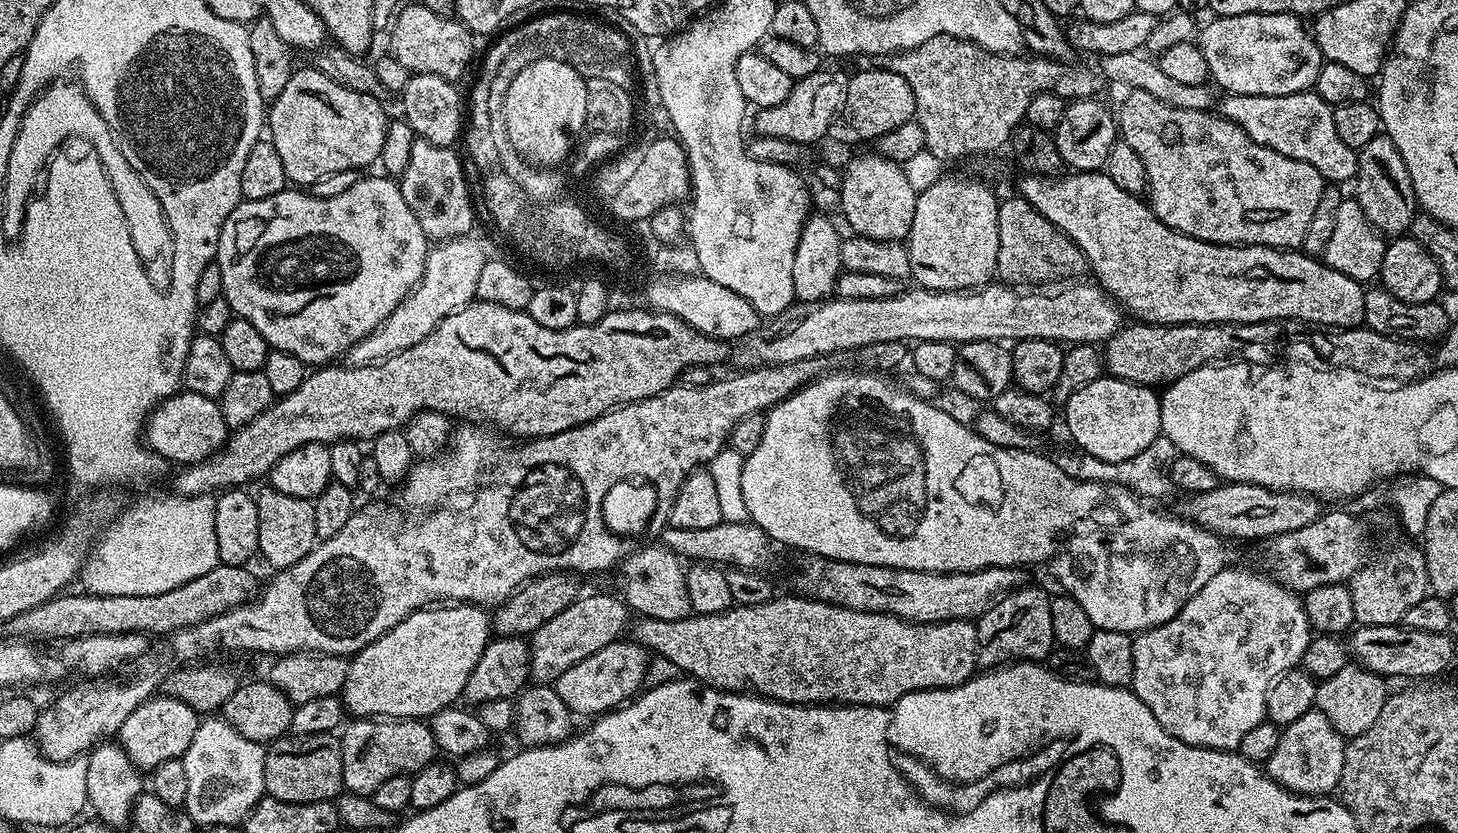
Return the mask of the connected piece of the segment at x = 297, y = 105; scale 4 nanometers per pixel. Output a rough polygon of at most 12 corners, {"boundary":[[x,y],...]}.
{"boundary":[[297,67],[266,112],[289,181],[375,165],[375,96]]}

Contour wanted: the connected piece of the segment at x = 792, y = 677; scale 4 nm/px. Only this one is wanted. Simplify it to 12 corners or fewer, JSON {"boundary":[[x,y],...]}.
{"boundary":[[799,594],[635,643],[709,688],[886,708],[965,684],[973,621]]}

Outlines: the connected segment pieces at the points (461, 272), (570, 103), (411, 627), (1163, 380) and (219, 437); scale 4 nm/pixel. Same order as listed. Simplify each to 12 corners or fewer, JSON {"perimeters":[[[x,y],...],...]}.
{"perimeters":[[[472,234],[437,243],[419,284],[346,353],[375,364],[476,300],[486,253]],[[566,62],[525,64],[506,90],[513,150],[567,161],[587,80]],[[483,607],[410,614],[351,657],[356,718],[431,718],[463,697]],[[1298,320],[1122,326],[1104,371],[1167,386],[1207,364],[1268,366],[1289,332],[1325,365],[1415,382],[1423,343]],[[181,390],[152,409],[146,444],[176,466],[210,458],[230,429],[213,397]]]}

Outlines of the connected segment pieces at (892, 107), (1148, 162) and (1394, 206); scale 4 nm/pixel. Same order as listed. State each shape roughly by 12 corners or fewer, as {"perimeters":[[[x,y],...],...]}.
{"perimeters":[[[886,66],[848,76],[830,136],[875,142],[913,119],[914,90]],[[1123,94],[1166,226],[1301,247],[1326,185],[1215,111]],[[1387,134],[1357,151],[1354,187],[1372,227],[1399,238],[1418,214]]]}

